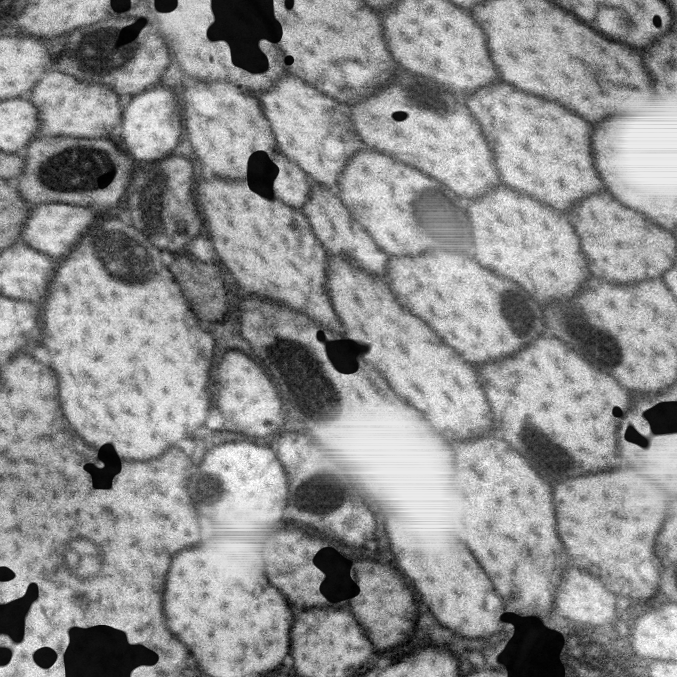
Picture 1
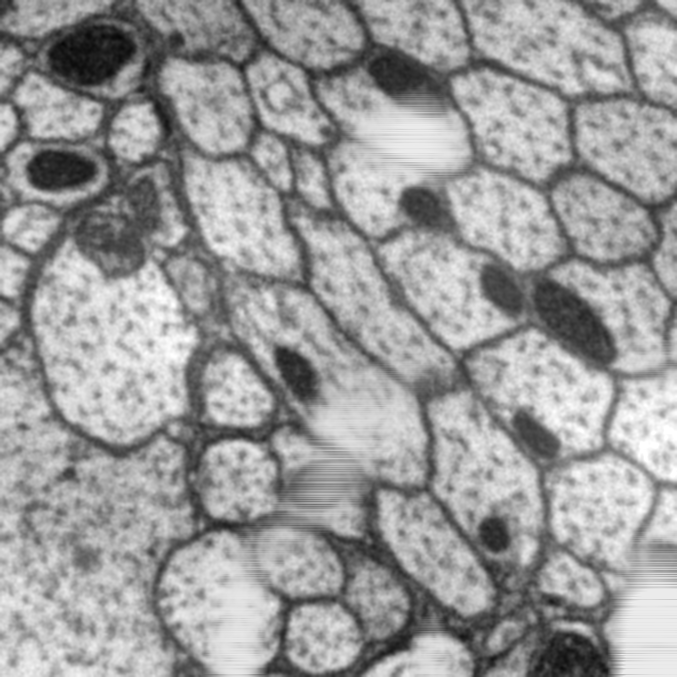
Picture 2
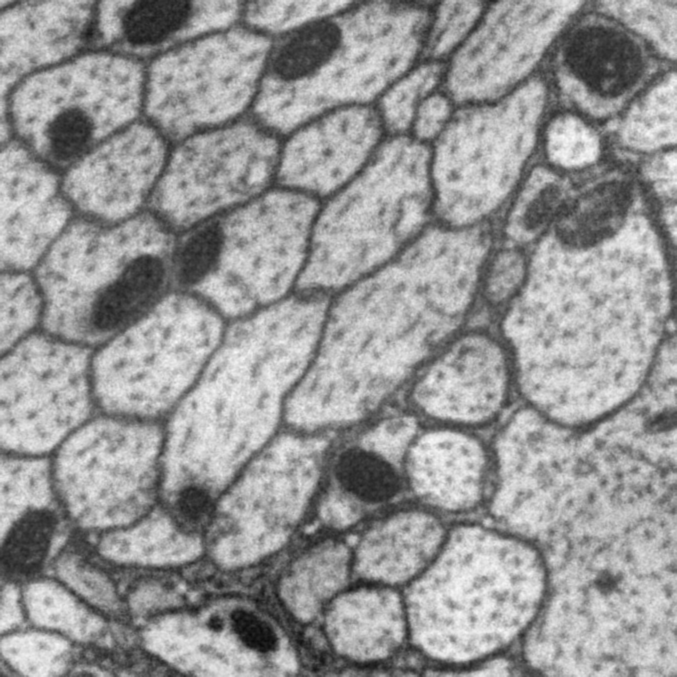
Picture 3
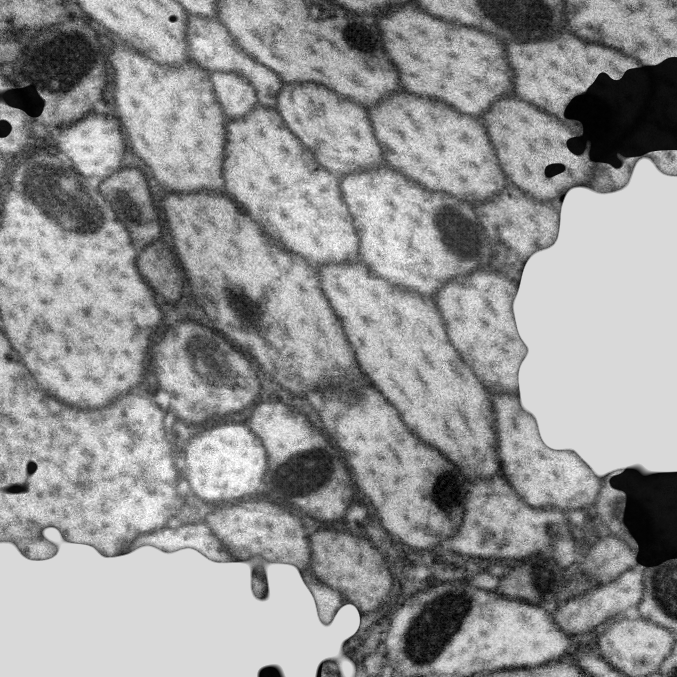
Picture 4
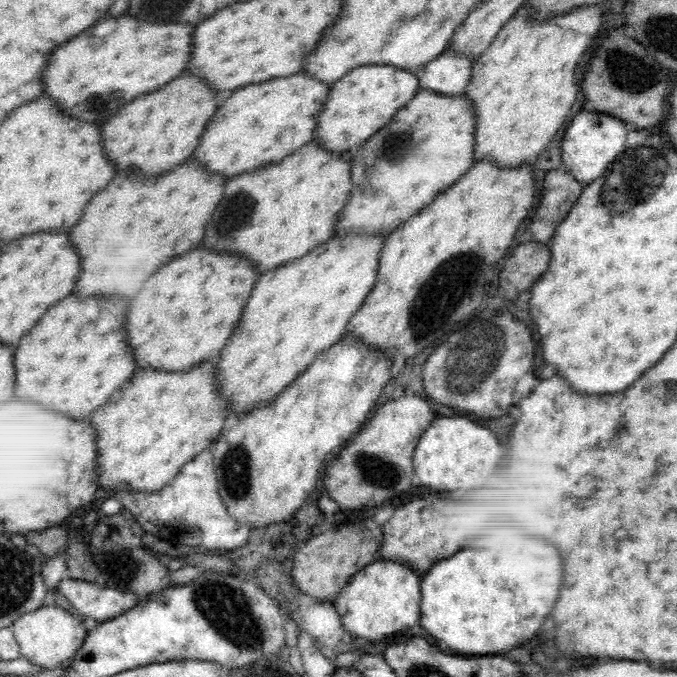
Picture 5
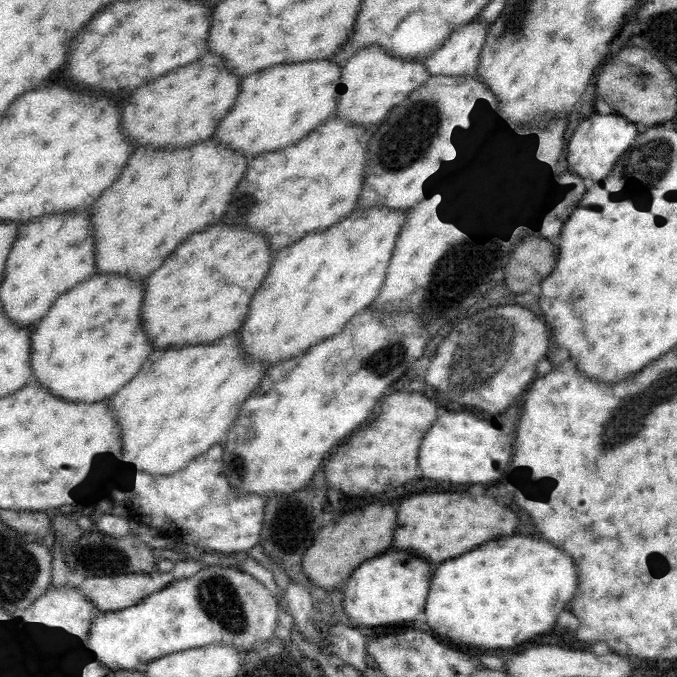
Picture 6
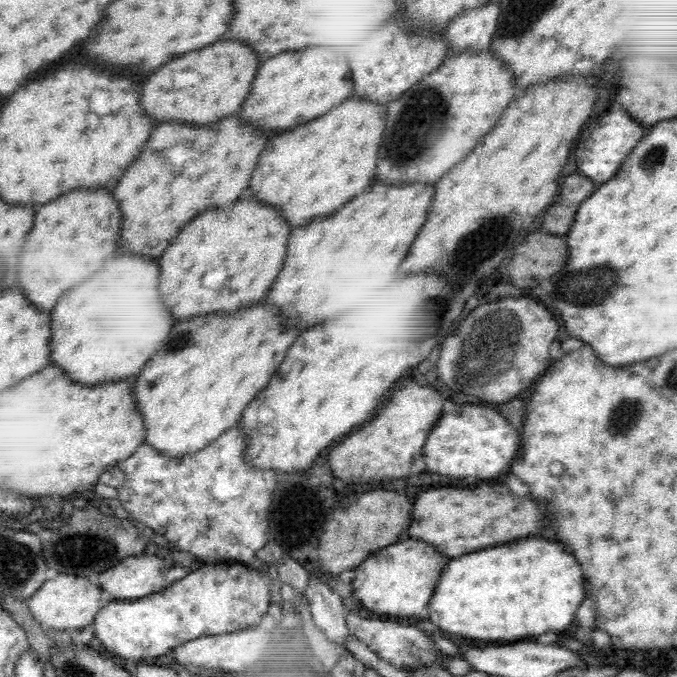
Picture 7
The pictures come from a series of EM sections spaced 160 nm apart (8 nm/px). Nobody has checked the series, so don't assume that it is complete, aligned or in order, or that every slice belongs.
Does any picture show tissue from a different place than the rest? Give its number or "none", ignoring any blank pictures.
none

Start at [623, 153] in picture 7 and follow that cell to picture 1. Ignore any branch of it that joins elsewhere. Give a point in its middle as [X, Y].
[151, 126]

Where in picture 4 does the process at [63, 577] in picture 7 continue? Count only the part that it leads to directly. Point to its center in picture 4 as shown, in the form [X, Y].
[635, 648]

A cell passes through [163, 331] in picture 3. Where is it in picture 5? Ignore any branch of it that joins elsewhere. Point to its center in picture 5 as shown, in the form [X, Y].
[182, 317]

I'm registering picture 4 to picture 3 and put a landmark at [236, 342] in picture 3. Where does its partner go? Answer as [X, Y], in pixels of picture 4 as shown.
[440, 342]

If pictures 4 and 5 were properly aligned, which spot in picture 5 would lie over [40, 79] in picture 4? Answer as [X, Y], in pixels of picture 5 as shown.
[636, 79]

